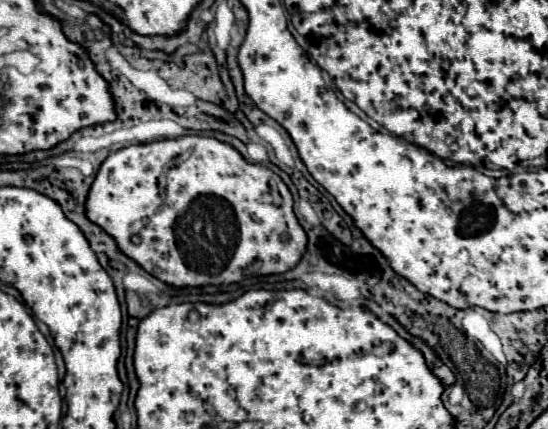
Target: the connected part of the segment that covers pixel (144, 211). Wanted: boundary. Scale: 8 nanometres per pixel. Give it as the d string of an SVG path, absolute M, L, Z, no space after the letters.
M201 135L129 145L111 153L87 195L87 217L117 241L121 253L177 289L239 283L247 267L259 275L279 275L293 269L307 249L307 235L297 223L291 191L281 177L245 161L231 145Z

